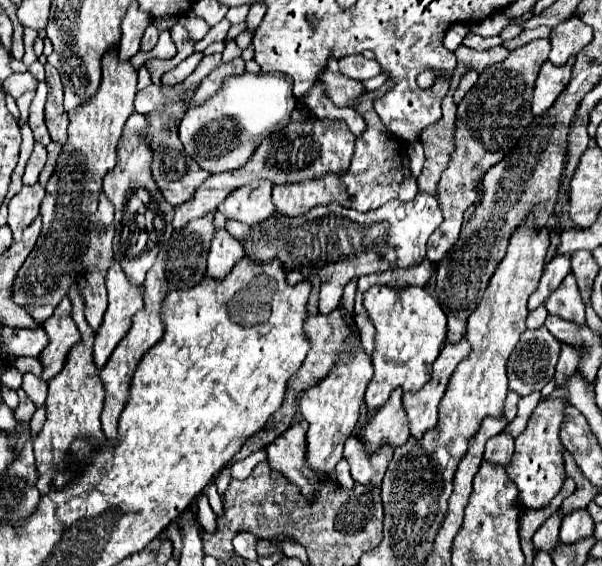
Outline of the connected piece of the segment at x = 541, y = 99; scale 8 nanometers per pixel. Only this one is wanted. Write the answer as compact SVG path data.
M576 57L568 59L568 63L556 67L554 63L546 61L540 69L540 75L536 79L534 89L534 101L532 101L532 113L542 115L546 109L552 107L552 103L558 99L558 95L564 91L564 87L570 81L570 71Z

